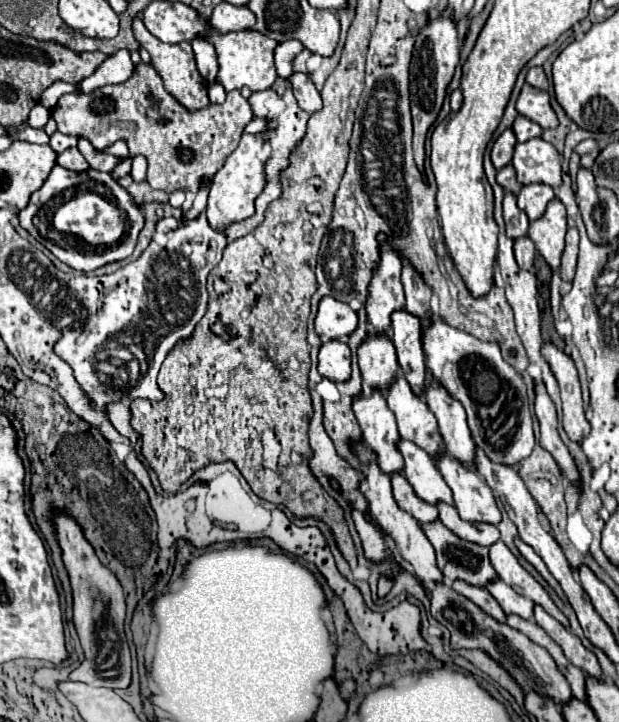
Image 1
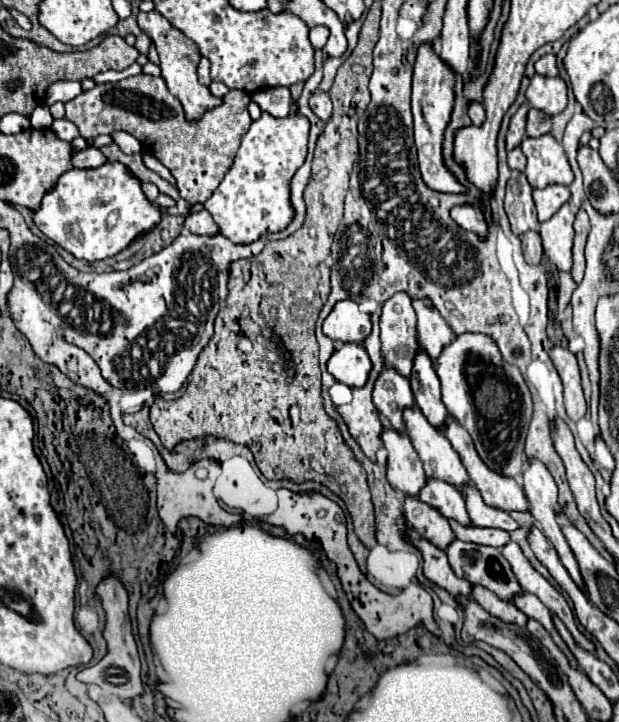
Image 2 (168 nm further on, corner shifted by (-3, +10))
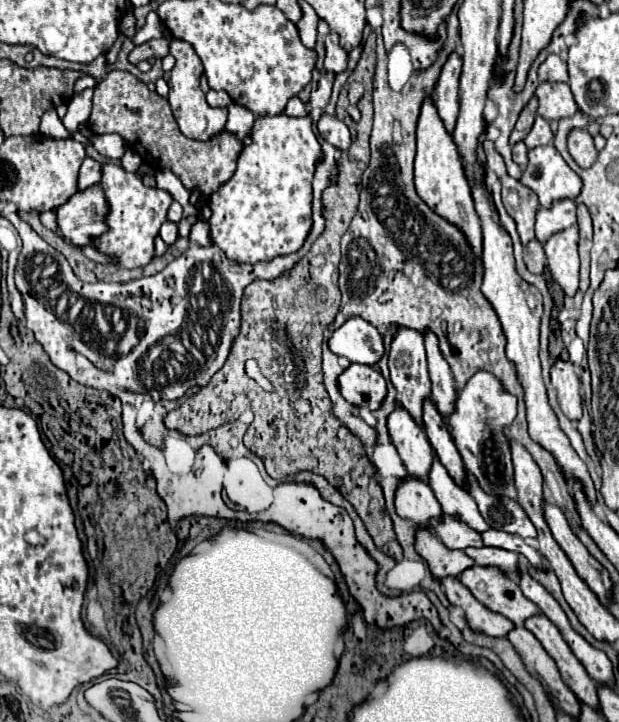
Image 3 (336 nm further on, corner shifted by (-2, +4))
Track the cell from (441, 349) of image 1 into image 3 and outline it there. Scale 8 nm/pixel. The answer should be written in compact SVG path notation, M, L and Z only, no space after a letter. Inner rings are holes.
M478 371L466 383L464 391L458 393L456 411L452 413L450 419L450 433L464 459L468 473L472 473L478 479L480 487L488 495L516 499L508 437L504 435L504 429L510 427L514 417L516 417L516 397L508 395L500 387L500 381L494 375L488 375L488 371Z

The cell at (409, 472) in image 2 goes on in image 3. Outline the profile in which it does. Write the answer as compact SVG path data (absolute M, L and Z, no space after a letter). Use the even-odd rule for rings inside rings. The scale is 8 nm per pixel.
M402 479L396 491L396 513L410 519L416 527L430 529L430 519L442 521L442 507L428 483L418 479Z

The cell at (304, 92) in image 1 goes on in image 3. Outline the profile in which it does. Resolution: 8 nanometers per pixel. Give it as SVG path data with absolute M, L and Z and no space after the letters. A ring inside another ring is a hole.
M322 115L322 119L318 121L318 131L320 131L324 141L328 141L330 145L334 145L340 151L348 151L352 145L350 131L338 117Z

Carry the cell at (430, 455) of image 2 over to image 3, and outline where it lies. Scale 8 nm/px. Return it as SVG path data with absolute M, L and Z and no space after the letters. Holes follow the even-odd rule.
M434 457L434 465L432 465L428 479L430 479L428 483L430 483L438 503L442 505L442 509L448 517L454 517L454 519L466 523L468 527L472 527L478 533L484 533L490 529L486 525L484 517L480 515L472 495L454 483L454 479L448 475L448 471L438 461L438 457Z

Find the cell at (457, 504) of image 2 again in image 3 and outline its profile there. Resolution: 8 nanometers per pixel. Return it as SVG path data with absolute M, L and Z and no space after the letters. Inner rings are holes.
M444 515L444 523L436 527L436 535L448 549L464 551L468 547L484 547L482 537L476 535L476 531L464 527L464 523L460 523L458 519L448 519L448 515Z

